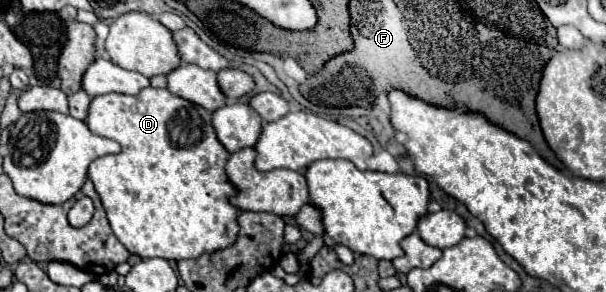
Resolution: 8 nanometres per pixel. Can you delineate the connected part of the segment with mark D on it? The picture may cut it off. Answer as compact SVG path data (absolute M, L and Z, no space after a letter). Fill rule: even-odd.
M147 87L139 95L97 95L89 105L85 123L95 135L115 139L121 145L119 155L105 155L89 165L89 179L101 197L115 237L129 253L139 255L141 259L199 259L205 253L229 247L229 243L237 239L239 209L229 201L237 195L237 189L225 175L225 163L231 153L217 139L207 109L185 101L167 89Z

